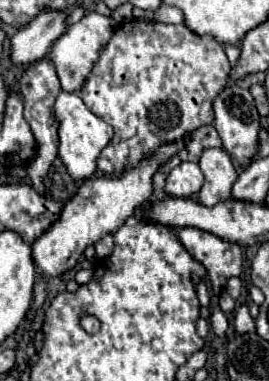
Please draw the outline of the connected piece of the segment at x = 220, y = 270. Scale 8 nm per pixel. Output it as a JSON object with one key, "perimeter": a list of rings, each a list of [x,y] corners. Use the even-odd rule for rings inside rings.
{"perimeter":[[[184,227],[178,231],[178,239],[186,251],[206,267],[208,281],[218,295],[228,277],[238,277],[242,271],[242,251],[238,243],[228,243],[202,229]]]}

